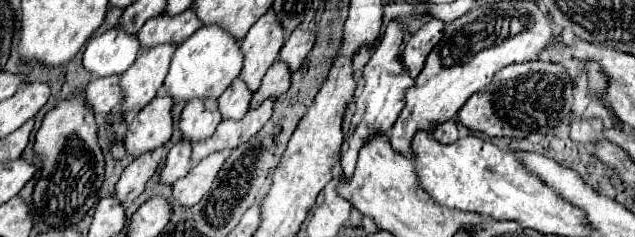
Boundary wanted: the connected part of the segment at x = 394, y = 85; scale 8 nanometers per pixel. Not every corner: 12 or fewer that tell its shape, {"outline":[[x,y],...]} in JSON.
{"outline":[[387,25],[363,69],[343,143],[349,181],[359,149],[387,135],[413,79],[401,63],[403,25]]}

